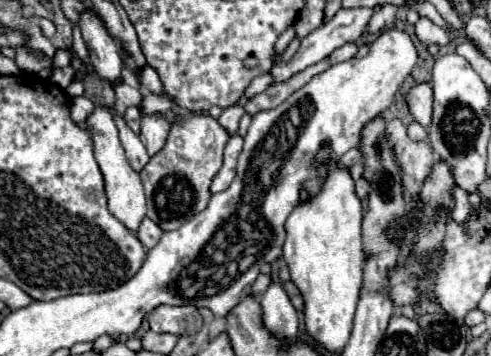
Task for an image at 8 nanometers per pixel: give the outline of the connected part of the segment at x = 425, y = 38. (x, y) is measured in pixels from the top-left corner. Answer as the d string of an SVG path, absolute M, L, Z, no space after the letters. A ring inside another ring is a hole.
M420 17L416 23L416 35L422 43L430 45L430 43L438 43L438 45L446 45L450 41L448 31L440 29L438 25L434 25L428 17Z

